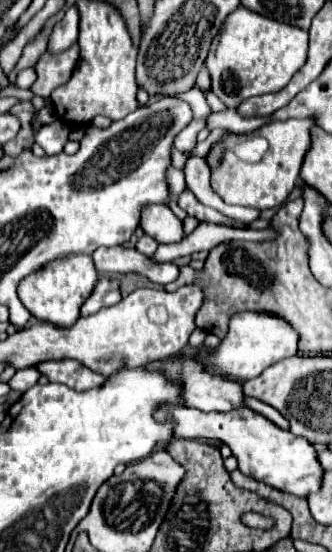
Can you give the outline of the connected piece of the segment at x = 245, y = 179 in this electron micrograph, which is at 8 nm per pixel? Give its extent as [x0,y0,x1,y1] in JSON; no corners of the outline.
[206,119,314,211]

